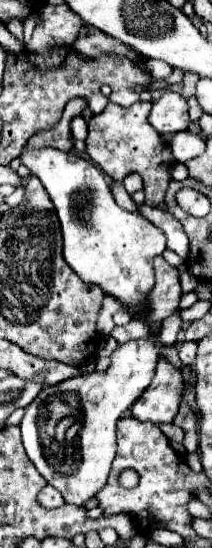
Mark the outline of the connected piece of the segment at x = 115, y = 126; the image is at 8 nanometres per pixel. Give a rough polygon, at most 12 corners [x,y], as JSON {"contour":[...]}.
{"contour":[[109,103],[87,123],[87,155],[109,177],[143,177],[164,202],[175,165],[147,123],[151,103]]}

